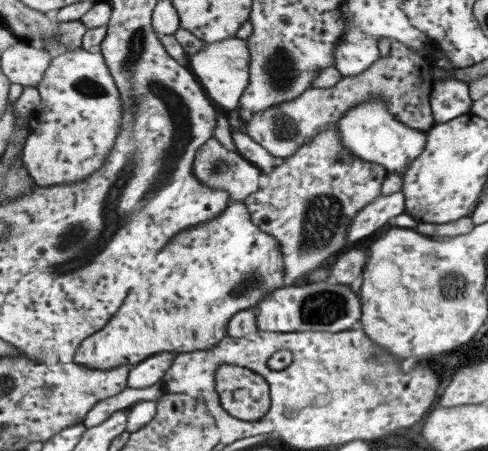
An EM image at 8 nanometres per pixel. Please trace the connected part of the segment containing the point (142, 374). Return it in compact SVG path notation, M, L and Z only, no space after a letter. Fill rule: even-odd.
M178 351L153 354L150 358L140 362L139 365L132 367L128 387L144 389L162 382L178 355Z

